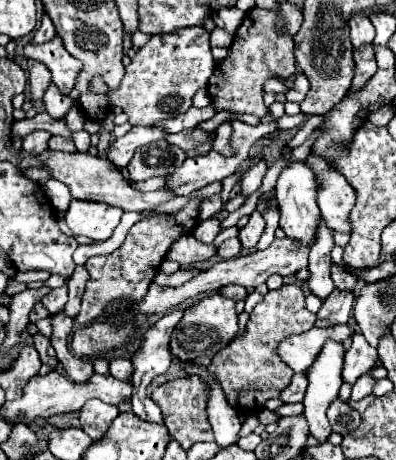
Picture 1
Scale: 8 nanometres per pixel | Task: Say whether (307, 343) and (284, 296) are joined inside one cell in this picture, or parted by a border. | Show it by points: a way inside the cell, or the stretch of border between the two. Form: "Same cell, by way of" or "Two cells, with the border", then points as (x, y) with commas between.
Two cells, with the border (278, 346), (282, 343), (282, 340), (286, 340), (286, 338), (291, 338), (295, 335), (302, 335), (304, 332), (310, 331), (312, 328), (315, 327)

